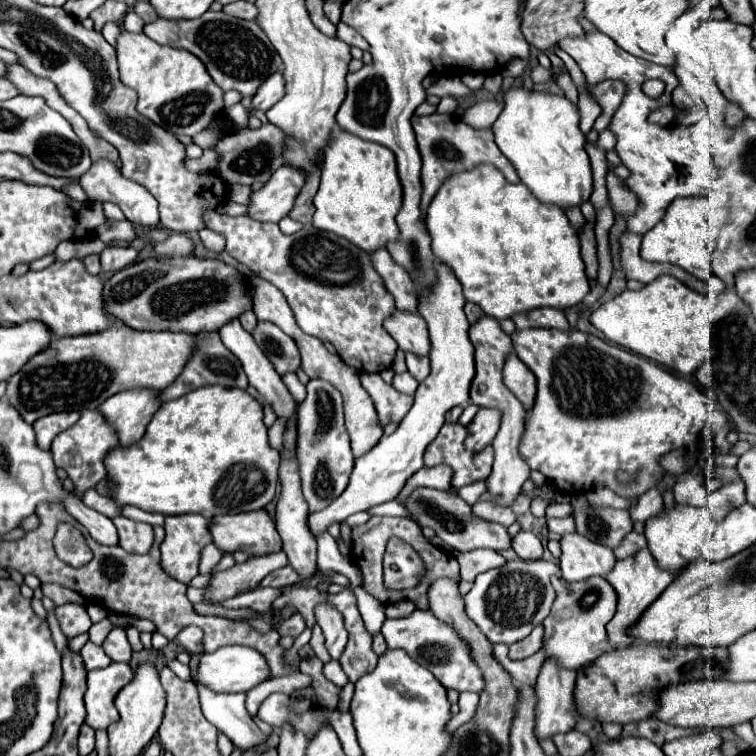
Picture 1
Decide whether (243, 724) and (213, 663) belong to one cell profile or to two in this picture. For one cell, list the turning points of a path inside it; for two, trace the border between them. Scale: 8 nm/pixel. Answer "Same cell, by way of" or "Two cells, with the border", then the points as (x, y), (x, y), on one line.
Two cells, with the border (197, 684), (208, 687), (211, 691), (216, 691), (217, 693), (247, 693)

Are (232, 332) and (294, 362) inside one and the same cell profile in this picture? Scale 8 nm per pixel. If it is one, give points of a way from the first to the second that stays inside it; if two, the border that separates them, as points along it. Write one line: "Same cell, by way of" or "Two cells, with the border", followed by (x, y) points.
Two cells, with the border (252, 333), (252, 338), (260, 347), (260, 350), (264, 352), (282, 377)

